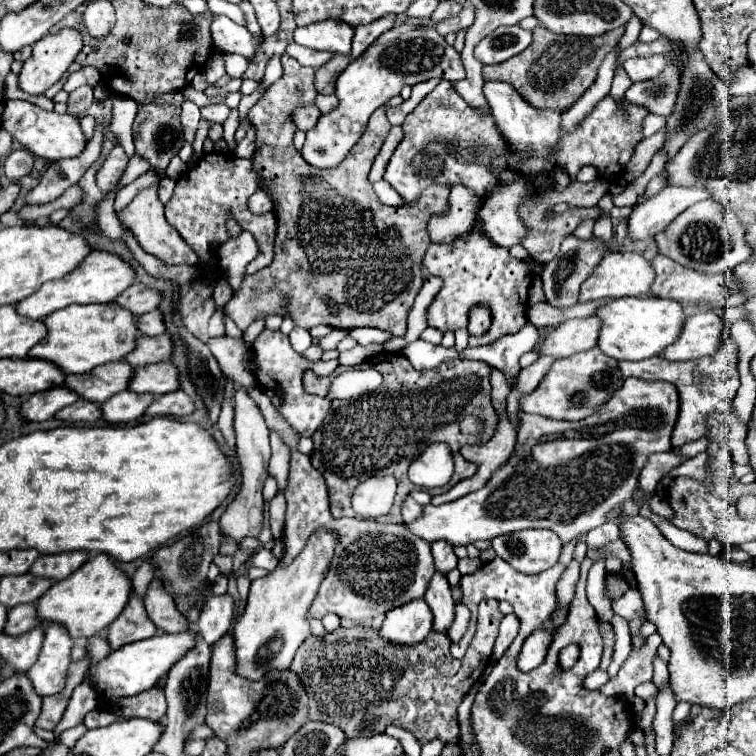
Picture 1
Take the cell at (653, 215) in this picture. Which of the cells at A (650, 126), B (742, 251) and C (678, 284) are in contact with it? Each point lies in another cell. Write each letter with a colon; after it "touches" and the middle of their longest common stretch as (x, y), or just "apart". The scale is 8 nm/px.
A: apart
B: touches (680, 213)
C: apart

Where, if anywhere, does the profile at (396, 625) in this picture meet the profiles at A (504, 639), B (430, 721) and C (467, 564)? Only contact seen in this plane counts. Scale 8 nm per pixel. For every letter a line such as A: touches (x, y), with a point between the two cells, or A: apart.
A: apart
B: touches (397, 644)
C: apart

